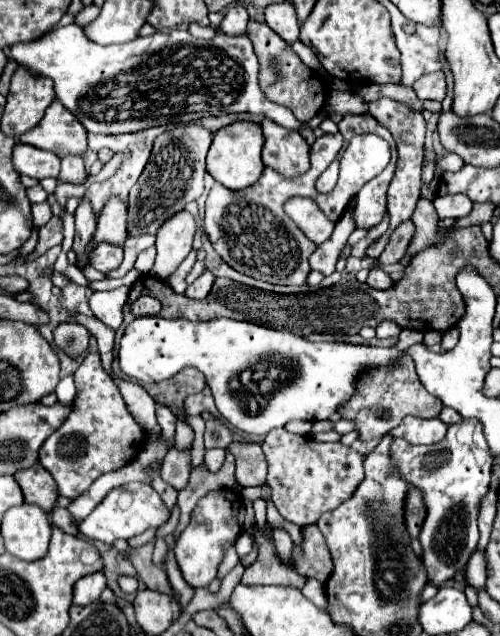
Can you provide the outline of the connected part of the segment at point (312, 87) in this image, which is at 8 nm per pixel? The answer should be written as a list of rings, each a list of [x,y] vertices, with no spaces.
[[[249,21],[247,25],[247,37],[253,41],[257,59],[259,59],[259,85],[263,93],[279,105],[285,105],[293,111],[297,119],[313,119],[325,105],[327,99],[327,85],[321,81],[321,77],[309,69],[297,53],[291,49],[289,43],[285,43],[267,23]]]

